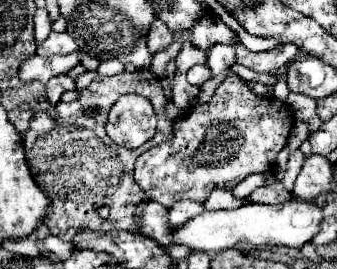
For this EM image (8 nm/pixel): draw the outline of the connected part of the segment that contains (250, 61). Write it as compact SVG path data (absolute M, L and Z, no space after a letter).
M237 43L233 47L237 49L237 63L241 63L243 67L249 67L257 73L271 73L271 75L279 73L289 61L293 61L299 51L295 45L281 45L267 53L251 53L241 43Z

